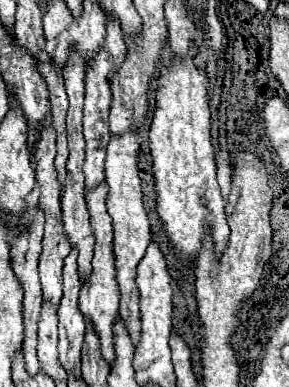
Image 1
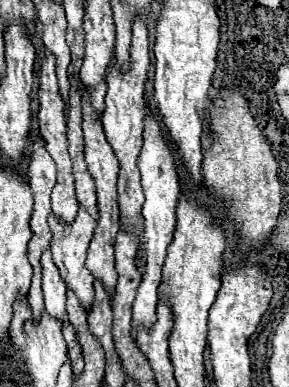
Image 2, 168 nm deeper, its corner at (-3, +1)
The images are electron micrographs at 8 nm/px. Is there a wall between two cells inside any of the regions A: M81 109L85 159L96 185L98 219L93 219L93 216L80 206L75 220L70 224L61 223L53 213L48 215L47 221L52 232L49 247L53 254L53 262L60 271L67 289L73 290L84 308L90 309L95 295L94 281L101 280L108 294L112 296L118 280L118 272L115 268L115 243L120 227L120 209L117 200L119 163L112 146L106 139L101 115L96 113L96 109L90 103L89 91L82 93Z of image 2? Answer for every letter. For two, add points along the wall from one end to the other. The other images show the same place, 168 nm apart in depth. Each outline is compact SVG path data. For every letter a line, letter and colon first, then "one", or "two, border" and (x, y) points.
A: two, border (97, 219), (86, 251), (85, 260), (87, 270), (96, 279)

